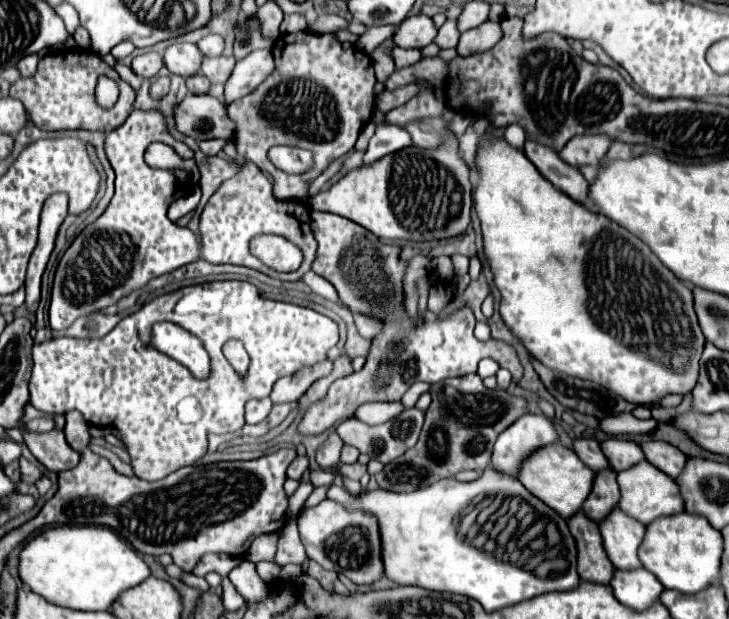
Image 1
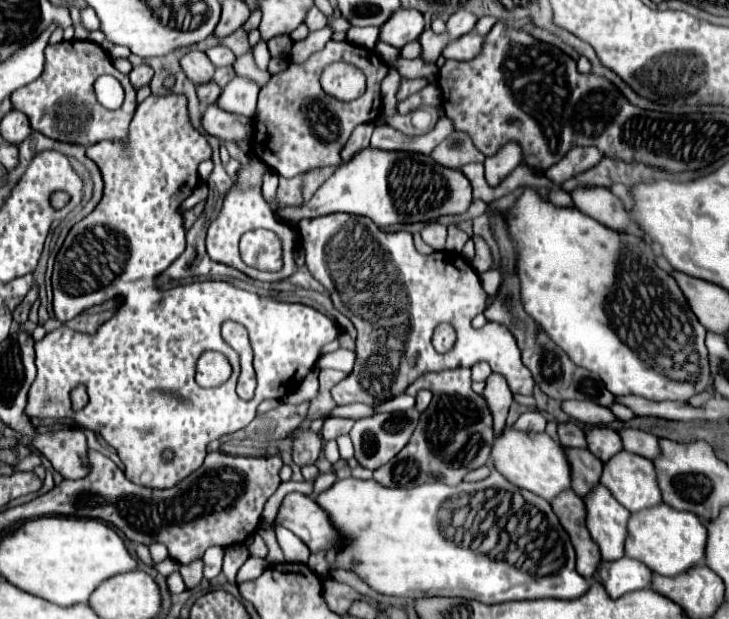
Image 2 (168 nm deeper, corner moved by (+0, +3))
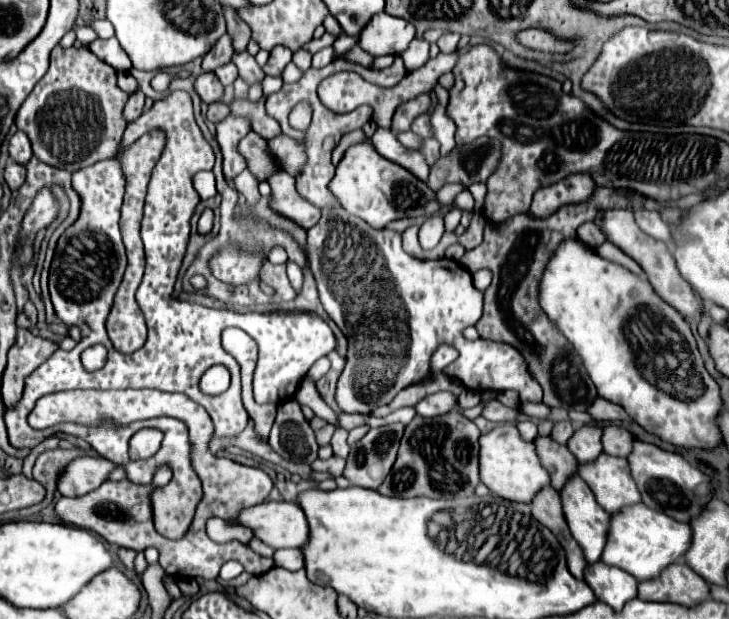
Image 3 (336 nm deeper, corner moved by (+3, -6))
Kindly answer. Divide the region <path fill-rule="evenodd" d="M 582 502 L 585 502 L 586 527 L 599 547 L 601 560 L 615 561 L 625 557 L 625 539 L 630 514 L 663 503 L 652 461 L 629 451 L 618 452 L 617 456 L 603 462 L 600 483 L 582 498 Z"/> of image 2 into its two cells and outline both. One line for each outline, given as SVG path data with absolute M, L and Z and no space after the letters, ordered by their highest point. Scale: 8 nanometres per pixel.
M629 451L618 452L617 456L612 456L609 461L603 462L600 483L610 491L618 503L630 511L630 514L663 503L652 461Z
M597 483L582 502L585 502L586 527L599 547L601 560L615 561L625 557L630 511L601 483Z

